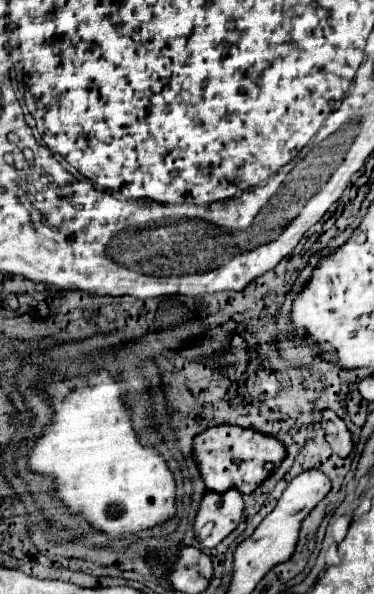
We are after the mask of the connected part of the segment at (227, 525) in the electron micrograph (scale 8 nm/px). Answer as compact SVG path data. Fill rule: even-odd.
M229 489L223 495L215 493L215 491L207 491L201 497L199 511L193 521L193 531L195 531L197 543L201 547L215 547L217 543L221 543L237 527L241 513L243 513L243 497L239 491ZM209 521L215 523L215 527L201 541L201 527L205 527Z

